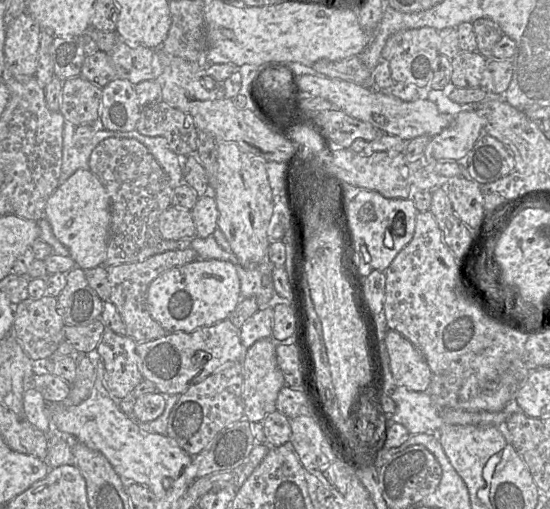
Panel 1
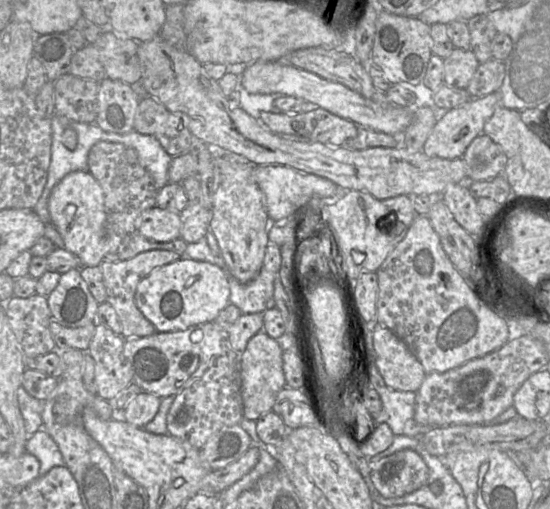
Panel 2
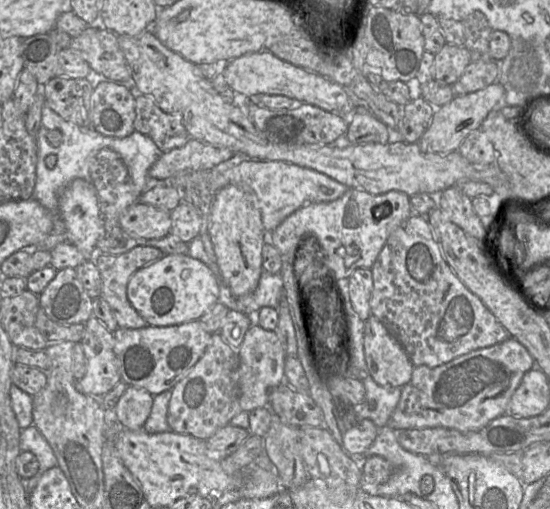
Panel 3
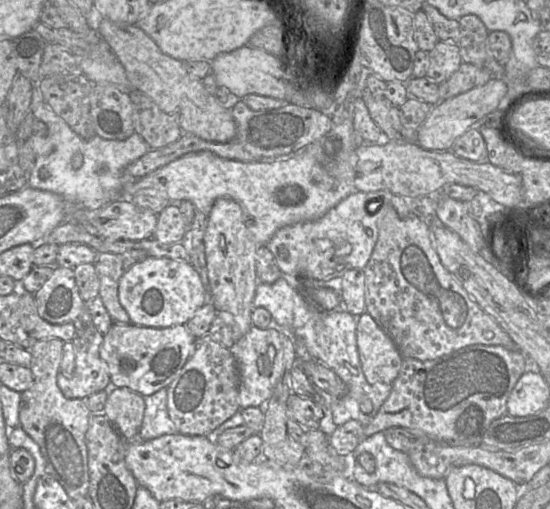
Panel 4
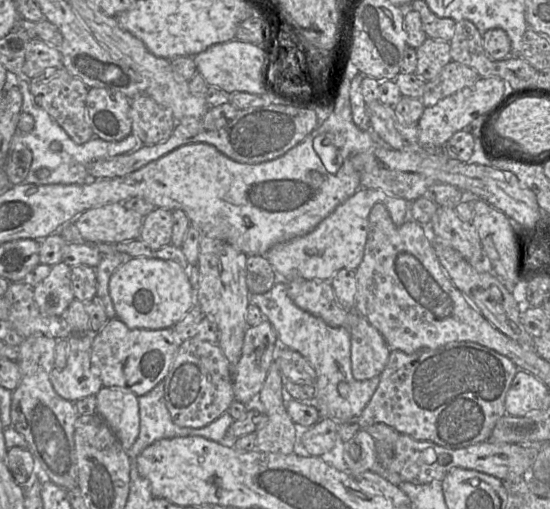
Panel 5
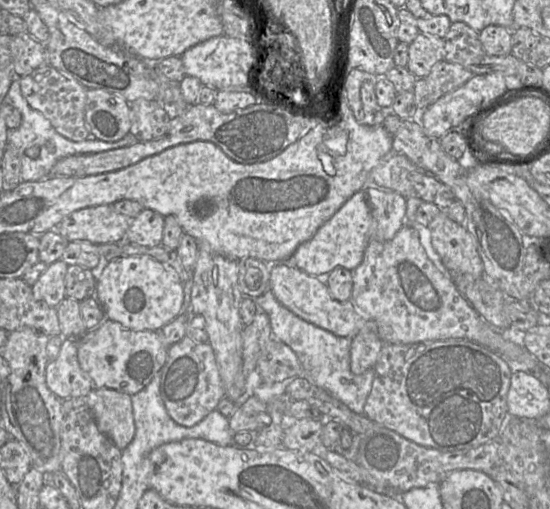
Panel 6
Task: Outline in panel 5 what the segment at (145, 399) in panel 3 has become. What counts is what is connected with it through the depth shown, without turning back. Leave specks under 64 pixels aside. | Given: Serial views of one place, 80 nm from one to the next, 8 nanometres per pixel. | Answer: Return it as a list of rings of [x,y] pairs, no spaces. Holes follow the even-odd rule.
[[[102,387],[95,395],[97,413],[106,421],[125,450],[140,431],[138,396],[121,387]]]

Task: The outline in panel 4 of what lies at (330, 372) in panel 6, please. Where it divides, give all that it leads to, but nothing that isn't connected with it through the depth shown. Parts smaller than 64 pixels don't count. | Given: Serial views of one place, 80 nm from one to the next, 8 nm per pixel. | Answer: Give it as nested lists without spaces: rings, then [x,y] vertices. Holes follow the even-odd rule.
[[[281,276],[272,284],[258,283],[252,302],[253,308],[262,307],[269,311],[273,320],[274,326],[280,328],[283,332],[287,332],[295,341],[295,337],[299,339],[306,347],[312,360],[316,360],[324,366],[331,369],[338,375],[346,385],[346,389],[341,396],[332,396],[326,391],[316,389],[316,392],[322,396],[321,408],[324,413],[324,408],[329,408],[332,414],[333,423],[337,426],[345,424],[350,420],[360,421],[364,426],[372,421],[379,408],[388,398],[391,393],[392,385],[384,383],[369,384],[363,374],[361,362],[357,349],[356,327],[357,317],[350,314],[344,309],[335,309],[332,311],[324,311],[308,304],[302,294],[299,285],[294,285],[291,279]],[[363,399],[370,399],[373,404],[373,410],[369,414],[365,414],[360,409],[360,404]]]

